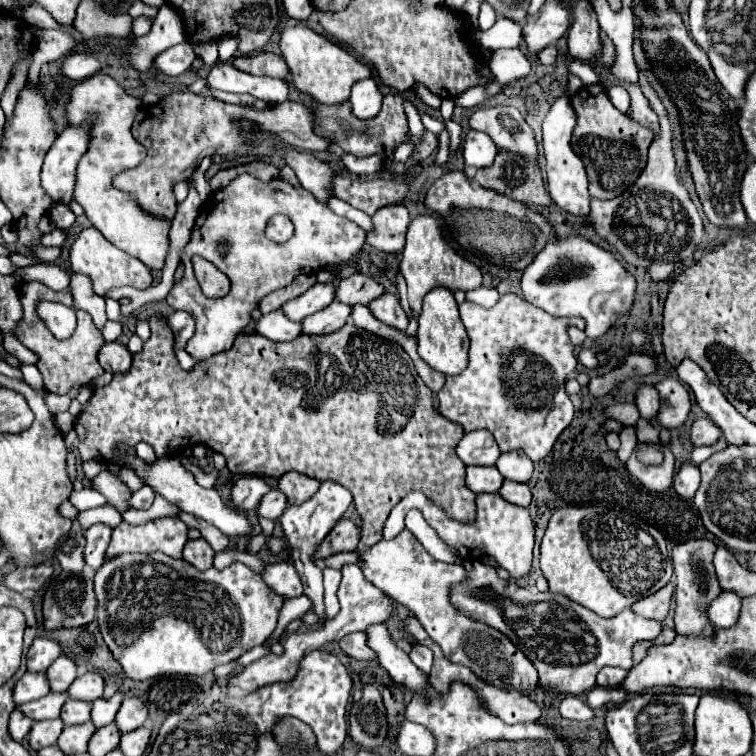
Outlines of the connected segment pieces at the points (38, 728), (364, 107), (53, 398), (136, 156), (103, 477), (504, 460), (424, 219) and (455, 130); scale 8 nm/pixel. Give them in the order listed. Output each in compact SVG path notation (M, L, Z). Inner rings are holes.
M50 719L50 721L36 721L30 735L28 735L28 741L30 741L30 747L34 751L40 751L48 745L56 745L60 733L64 729L64 723L60 719Z
M372 77L358 81L352 87L352 97L350 97L354 115L360 117L360 119L376 117L376 113L380 111L380 105L382 105L382 97L384 95L382 95L382 91L378 89L378 83Z
M74 385L66 395L54 395L54 393L46 393L46 401L48 401L48 407L52 413L60 413L60 411L68 411L70 403L78 397L78 391L80 391L80 385Z
M96 73L74 85L74 91L66 105L70 125L82 123L90 113L98 113L88 153L80 159L78 165L74 201L78 201L84 207L86 217L112 245L140 259L150 271L162 271L170 249L168 231L172 221L140 209L136 197L112 187L114 175L140 165L140 161L146 157L146 149L130 133L132 121L136 117L134 111L138 113L140 105L142 101L138 97L128 95L112 77L104 73Z
M104 471L104 473L100 473L100 475L92 481L92 487L94 487L96 491L100 491L100 493L108 499L108 503L114 505L114 507L118 507L122 513L128 509L130 491L128 491L128 487L126 487L116 475Z
M508 451L498 457L496 469L502 473L504 479L526 483L532 475L532 461L520 451Z
M420 215L410 223L406 247L402 251L398 271L408 285L408 303L414 313L420 313L424 295L428 291L432 291L434 287L448 287L450 291L456 291L456 289L470 291L470 289L478 289L482 285L480 267L476 263L464 259L458 251L454 251L450 247L450 243L442 235L438 219L432 215Z
M448 121L446 123L446 129L450 131L450 155L458 149L458 145L460 145L460 135L462 135L462 127L458 125L458 123L454 123L454 121Z

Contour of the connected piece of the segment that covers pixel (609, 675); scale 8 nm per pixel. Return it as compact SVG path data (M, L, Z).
M606 667L606 669L600 669L600 673L598 673L598 677L596 677L596 685L600 685L600 687L618 687L622 681L624 681L624 677L626 677L626 669L614 669L614 667Z

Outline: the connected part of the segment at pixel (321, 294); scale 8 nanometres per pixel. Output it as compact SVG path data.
M338 273L332 281L326 281L324 285L316 283L312 285L312 289L308 289L308 293L302 293L300 297L288 301L282 311L288 315L288 319L292 321L302 321L304 317L322 311L324 307L328 307L334 299L336 299L336 281L338 281Z

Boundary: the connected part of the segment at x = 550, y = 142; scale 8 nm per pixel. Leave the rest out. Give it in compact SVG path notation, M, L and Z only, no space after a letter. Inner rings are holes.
M560 97L554 101L550 113L546 115L542 123L542 133L544 133L544 157L546 157L546 183L548 183L548 193L552 201L572 213L572 215L588 215L590 213L590 193L588 193L588 179L586 179L586 169L580 157L574 153L570 137L572 129L576 125L576 113L570 105L568 97Z

